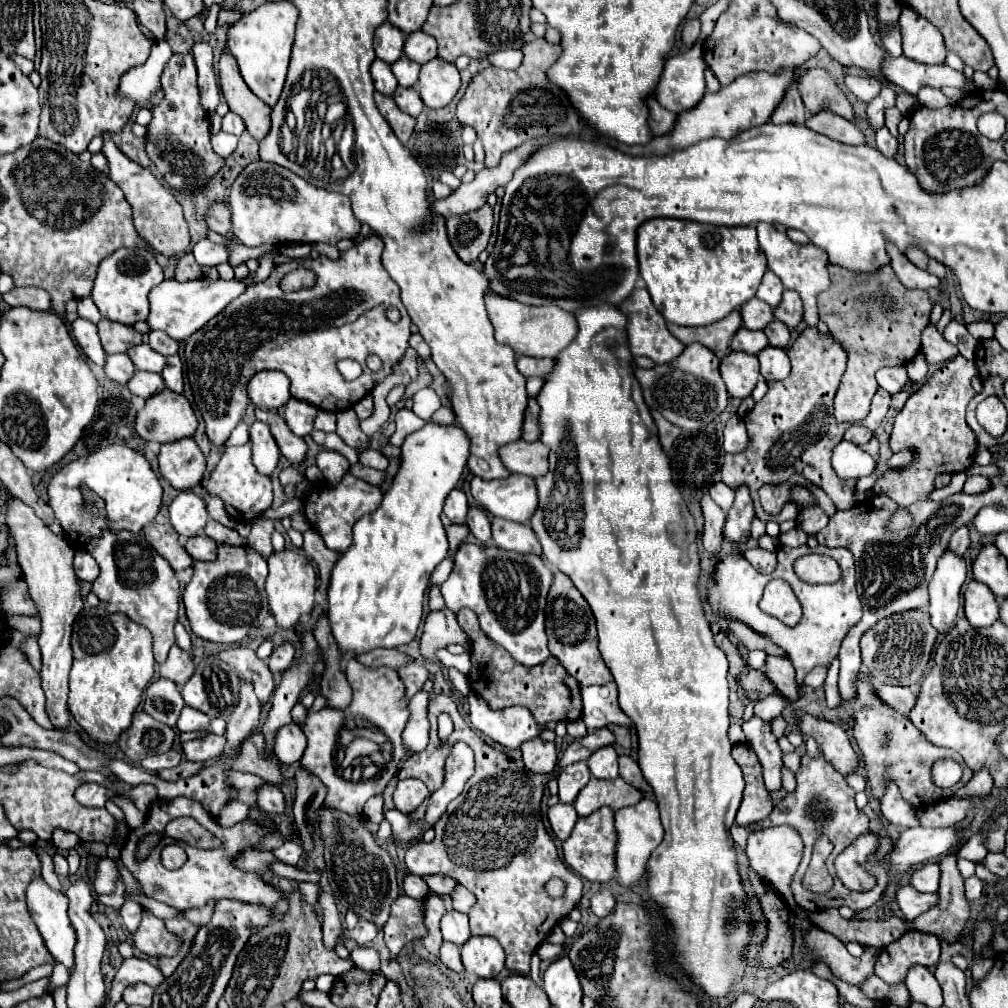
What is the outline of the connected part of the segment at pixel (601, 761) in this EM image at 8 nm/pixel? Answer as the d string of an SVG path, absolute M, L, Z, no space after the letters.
M612 746L596 750L588 758L586 764L588 764L588 768L590 768L590 772L592 772L594 778L604 780L606 776L610 776L610 778L618 776L618 754L616 754L616 750Z

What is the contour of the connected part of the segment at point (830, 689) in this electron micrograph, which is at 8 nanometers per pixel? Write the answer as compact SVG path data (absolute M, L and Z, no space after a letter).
M836 658L830 668L828 668L828 676L826 676L826 704L828 708L838 708L840 706L840 694L838 694L838 673L840 662Z

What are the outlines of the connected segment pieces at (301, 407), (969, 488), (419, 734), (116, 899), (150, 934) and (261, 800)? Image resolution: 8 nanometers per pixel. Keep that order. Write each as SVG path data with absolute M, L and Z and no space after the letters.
M290 398L290 400L286 402L284 420L286 420L286 424L290 426L290 430L292 430L296 436L306 436L306 434L312 432L316 412L318 412L318 408L312 406L310 402Z
M969 475L962 491L967 494L978 494L978 492L988 490L988 486L990 486L990 478L982 475Z
M418 692L414 694L412 702L410 702L410 710L412 710L412 720L406 726L402 738L406 742L409 755L421 752L428 744L428 718L426 718L426 708L430 702L430 694L428 692Z
M122 876L116 880L116 890L112 892L112 894L108 894L108 896L98 896L100 898L100 902L104 904L104 906L110 906L110 908L122 908L122 904L126 902L124 900L124 890L126 890L126 886L124 886L124 880L122 880Z
M144 910L142 922L132 934L132 940L134 946L148 956L174 956L180 948L180 940L174 934L170 934L164 922L148 910Z
M266 784L258 790L258 806L270 814L282 814L286 810L284 794L280 792L278 786Z

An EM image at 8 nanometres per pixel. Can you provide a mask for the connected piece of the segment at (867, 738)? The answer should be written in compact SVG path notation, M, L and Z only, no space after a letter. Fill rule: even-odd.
M870 678L856 682L856 696L854 696L852 708L854 708L852 732L854 732L856 744L862 752L866 776L874 778L874 782L870 782L870 786L872 786L872 796L876 800L880 800L884 796L884 790L886 790L884 778L890 778L890 782L894 782L900 788L902 798L908 804L912 804L916 810L922 810L924 806L932 806L936 802L952 798L954 792L972 778L974 772L966 766L966 762L962 760L962 756L958 752L930 744L924 738L924 734L920 730L916 730L916 726L910 722L910 718L900 718L900 714L896 714L896 710L888 710L888 706L884 706L884 702L880 702L880 698L876 698L876 688L872 686ZM938 758L952 758L964 768L964 776L956 786L944 790L944 788L938 788L932 784L930 768ZM870 768L874 768L874 774L868 774ZM876 780L880 780L880 782L876 782Z

